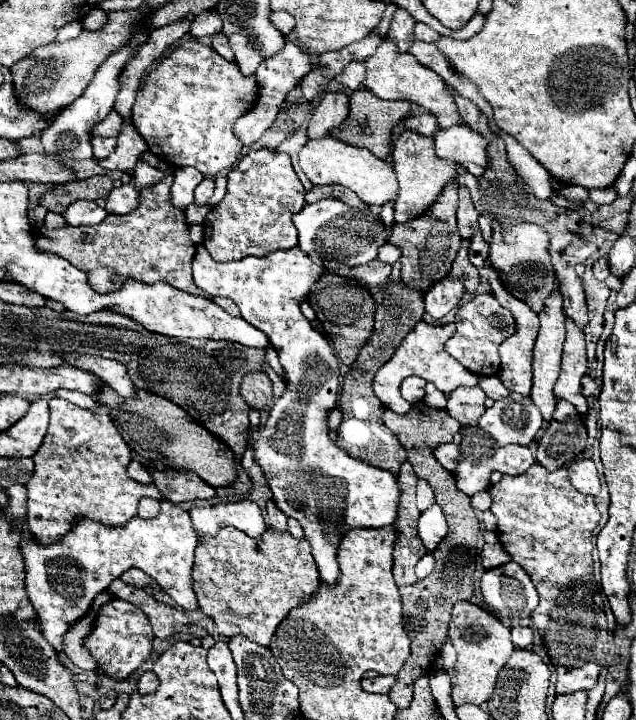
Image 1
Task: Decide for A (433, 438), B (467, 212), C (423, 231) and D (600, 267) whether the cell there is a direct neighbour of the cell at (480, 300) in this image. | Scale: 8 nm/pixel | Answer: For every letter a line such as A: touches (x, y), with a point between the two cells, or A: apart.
A: apart
B: apart
C: apart
D: apart

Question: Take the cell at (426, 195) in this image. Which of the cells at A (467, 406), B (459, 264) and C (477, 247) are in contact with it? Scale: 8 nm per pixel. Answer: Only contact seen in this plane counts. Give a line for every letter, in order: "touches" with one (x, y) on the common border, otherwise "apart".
A: apart
B: apart
C: apart

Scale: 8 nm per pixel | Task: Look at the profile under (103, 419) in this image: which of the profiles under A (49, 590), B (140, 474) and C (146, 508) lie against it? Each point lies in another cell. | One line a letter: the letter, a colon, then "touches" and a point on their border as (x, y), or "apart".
A: touches (73, 527)
B: touches (134, 478)
C: touches (146, 497)

